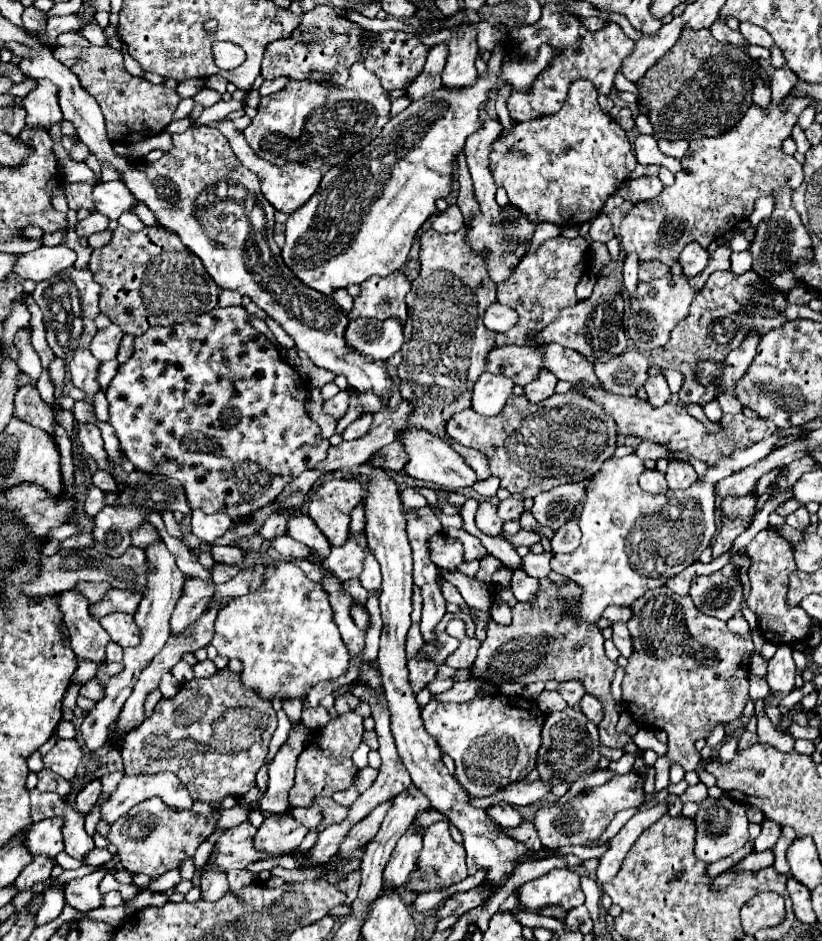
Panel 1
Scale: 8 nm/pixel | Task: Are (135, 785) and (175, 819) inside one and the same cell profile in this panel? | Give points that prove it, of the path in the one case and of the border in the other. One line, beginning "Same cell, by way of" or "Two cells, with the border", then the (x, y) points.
Two cells, with the border (111, 825), (120, 818), (127, 816), (128, 812), (140, 804), (140, 802), (155, 797), (162, 799), (172, 808), (179, 808), (180, 810), (192, 809)

